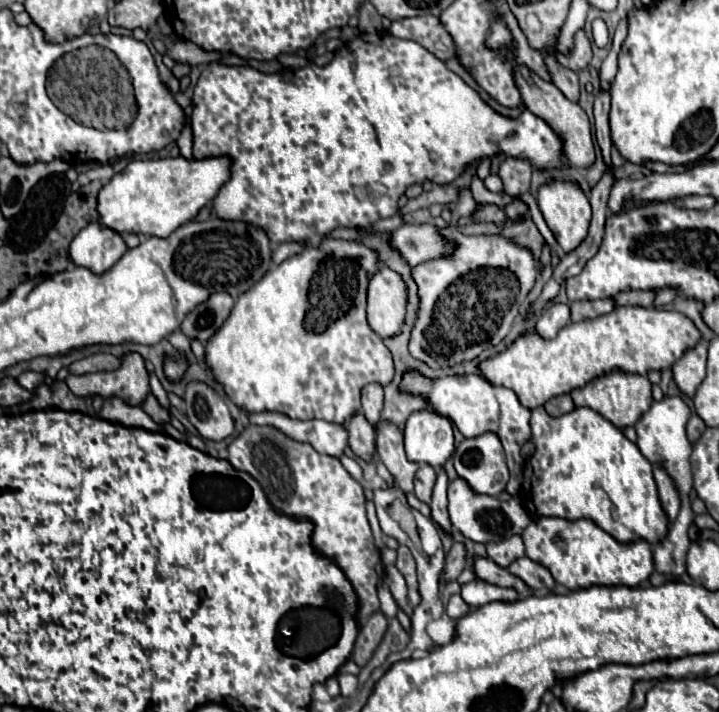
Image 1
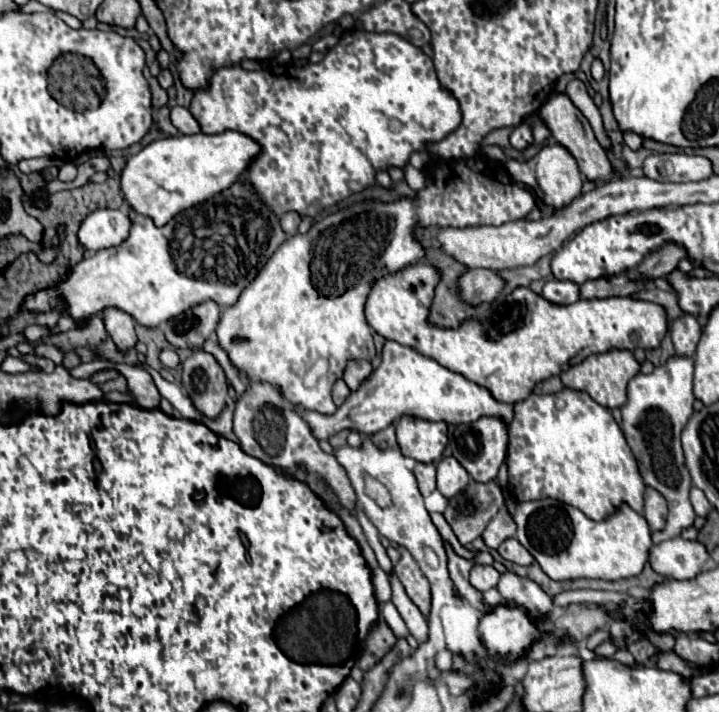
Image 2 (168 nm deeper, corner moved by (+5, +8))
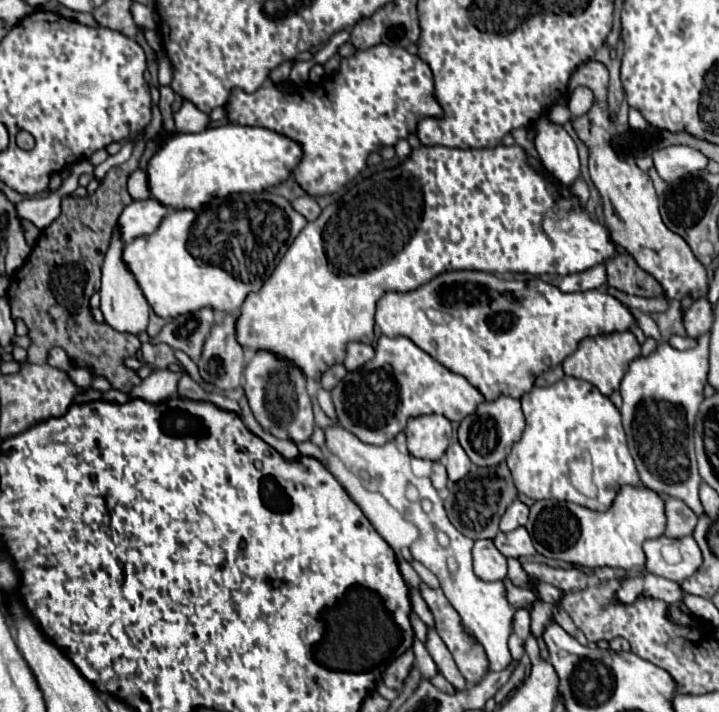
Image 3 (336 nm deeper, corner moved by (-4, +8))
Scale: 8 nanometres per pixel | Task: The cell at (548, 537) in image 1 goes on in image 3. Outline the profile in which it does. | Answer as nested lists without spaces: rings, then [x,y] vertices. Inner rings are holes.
[[[623,486],[607,512],[593,512],[571,502],[537,500],[531,506],[527,530],[535,550],[545,558],[587,568],[619,566],[623,570],[633,570],[645,564],[643,542],[663,536],[665,522],[665,500],[657,492],[645,486]]]

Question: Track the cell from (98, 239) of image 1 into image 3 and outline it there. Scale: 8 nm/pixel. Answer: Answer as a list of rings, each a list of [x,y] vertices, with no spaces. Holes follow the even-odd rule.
[[[153,196],[147,200],[135,200],[131,202],[123,214],[119,216],[119,228],[125,242],[131,242],[139,236],[153,234],[161,220],[165,218],[167,208],[157,202]]]

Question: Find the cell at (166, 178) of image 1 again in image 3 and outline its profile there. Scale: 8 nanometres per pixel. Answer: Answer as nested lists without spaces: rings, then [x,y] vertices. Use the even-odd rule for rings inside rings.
[[[239,124],[211,126],[197,134],[173,134],[147,164],[149,188],[151,188],[151,194],[163,206],[197,210],[209,200],[223,198],[233,192],[263,192],[271,186],[279,186],[291,176],[291,172],[297,168],[301,158],[303,158],[303,148],[299,142],[279,132],[273,132],[269,128],[239,126]]]

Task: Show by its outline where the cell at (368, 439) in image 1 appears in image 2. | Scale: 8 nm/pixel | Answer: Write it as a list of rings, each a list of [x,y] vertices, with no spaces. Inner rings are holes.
[[[338,380],[338,382],[334,384],[334,390],[332,390],[334,402],[336,402],[336,404],[344,404],[344,400],[346,400],[348,396],[350,396],[350,390],[348,390],[346,382],[344,382],[344,380]]]

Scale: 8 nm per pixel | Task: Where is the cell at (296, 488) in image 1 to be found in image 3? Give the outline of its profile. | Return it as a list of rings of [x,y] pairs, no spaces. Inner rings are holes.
[[[257,350],[245,368],[243,390],[257,422],[277,438],[305,442],[313,432],[313,408],[307,394],[307,376],[289,360],[275,356],[269,350]]]

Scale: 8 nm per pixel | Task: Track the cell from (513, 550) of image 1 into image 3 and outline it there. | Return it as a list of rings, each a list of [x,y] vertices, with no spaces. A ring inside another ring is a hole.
[[[513,500],[513,504],[507,508],[507,512],[501,518],[501,530],[511,532],[511,530],[515,530],[519,526],[525,526],[527,516],[529,516],[529,508],[523,502]]]

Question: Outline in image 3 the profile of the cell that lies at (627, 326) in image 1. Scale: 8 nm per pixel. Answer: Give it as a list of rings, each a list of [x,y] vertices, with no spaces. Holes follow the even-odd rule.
[[[455,270],[439,274],[437,278],[413,292],[387,292],[377,302],[375,324],[385,336],[405,336],[413,340],[421,350],[433,356],[447,370],[467,378],[467,382],[475,386],[485,400],[491,400],[499,394],[511,394],[513,398],[521,398],[527,390],[531,390],[535,378],[541,376],[545,370],[559,366],[563,358],[575,350],[579,340],[583,340],[585,336],[629,330],[633,324],[633,316],[627,306],[623,306],[605,290],[561,292],[557,286],[547,284],[539,278],[525,280],[491,272]],[[429,308],[451,316],[451,320],[445,324],[431,322],[427,318]]]

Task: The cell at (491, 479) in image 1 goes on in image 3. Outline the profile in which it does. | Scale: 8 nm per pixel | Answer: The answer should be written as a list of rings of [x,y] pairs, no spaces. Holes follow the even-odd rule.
[[[499,396],[491,402],[481,402],[475,410],[475,414],[467,416],[459,424],[459,442],[473,464],[477,466],[495,466],[503,462],[511,450],[511,446],[519,440],[519,434],[523,432],[523,412],[517,398],[511,396]]]

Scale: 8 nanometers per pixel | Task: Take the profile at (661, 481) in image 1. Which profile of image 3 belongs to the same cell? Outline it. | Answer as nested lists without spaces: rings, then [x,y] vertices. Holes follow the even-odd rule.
[[[665,498],[665,506],[667,506],[667,528],[665,528],[665,536],[667,538],[683,538],[683,536],[691,536],[695,526],[697,526],[697,516],[693,516],[693,510],[681,502],[679,498]]]

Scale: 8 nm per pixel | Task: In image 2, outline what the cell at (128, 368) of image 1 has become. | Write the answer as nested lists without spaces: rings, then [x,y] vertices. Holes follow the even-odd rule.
[[[106,310],[102,320],[120,352],[128,352],[130,348],[136,346],[138,342],[136,332],[134,332],[136,322],[128,314],[122,314],[122,310]]]

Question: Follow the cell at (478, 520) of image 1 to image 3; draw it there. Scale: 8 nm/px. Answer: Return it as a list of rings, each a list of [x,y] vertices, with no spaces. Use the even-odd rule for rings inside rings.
[[[453,440],[449,444],[441,462],[447,468],[447,474],[449,474],[451,482],[457,482],[459,478],[465,478],[469,474],[469,468],[471,468],[471,460],[469,460],[469,456],[465,454],[465,450],[461,448],[461,444],[457,440]]]

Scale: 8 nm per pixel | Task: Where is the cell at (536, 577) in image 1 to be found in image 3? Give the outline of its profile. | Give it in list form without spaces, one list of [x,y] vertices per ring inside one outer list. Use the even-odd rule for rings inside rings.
[[[519,526],[519,528],[511,530],[511,532],[499,532],[495,536],[495,546],[507,558],[525,558],[525,556],[535,554],[531,536],[529,536],[525,526]]]

